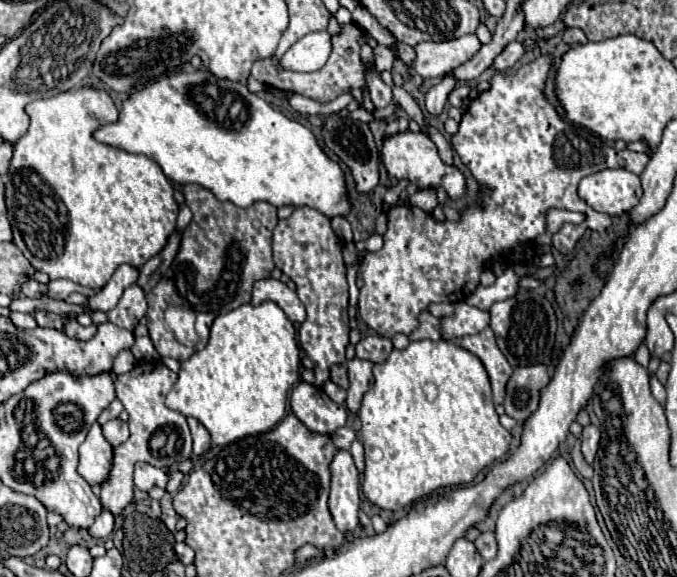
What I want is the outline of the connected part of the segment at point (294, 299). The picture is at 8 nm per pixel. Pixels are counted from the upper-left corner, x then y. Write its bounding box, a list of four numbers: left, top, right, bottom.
[251,277,305,323]

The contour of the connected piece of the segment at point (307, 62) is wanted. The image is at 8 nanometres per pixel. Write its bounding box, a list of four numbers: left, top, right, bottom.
[279,33,331,73]

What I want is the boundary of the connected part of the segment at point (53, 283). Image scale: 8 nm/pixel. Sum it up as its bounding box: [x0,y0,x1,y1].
[48,280,100,300]

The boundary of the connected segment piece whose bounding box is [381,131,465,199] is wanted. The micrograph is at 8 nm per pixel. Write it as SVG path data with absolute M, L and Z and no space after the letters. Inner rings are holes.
M405 131L405 133L383 137L381 163L385 165L385 169L391 177L397 177L397 179L407 177L415 187L423 187L423 189L425 187L445 187L451 199L457 199L465 193L465 179L463 179L461 171L457 171L455 167L445 167L437 155L435 143L421 131L419 133Z

